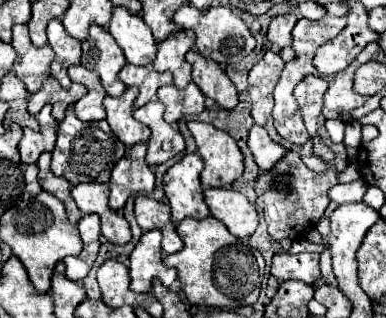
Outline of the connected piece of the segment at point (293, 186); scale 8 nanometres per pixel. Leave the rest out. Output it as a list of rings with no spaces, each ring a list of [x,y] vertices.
[[[287,152],[271,170],[259,174],[259,178],[255,180],[255,192],[257,198],[263,202],[265,222],[269,226],[269,234],[273,240],[281,240],[289,236],[301,238],[307,230],[315,228],[315,224],[323,218],[323,212],[329,206],[327,192],[331,186],[339,184],[337,180],[339,172],[335,170],[335,154],[329,156],[327,164],[329,164],[327,172],[317,174],[301,162],[299,154]]]

